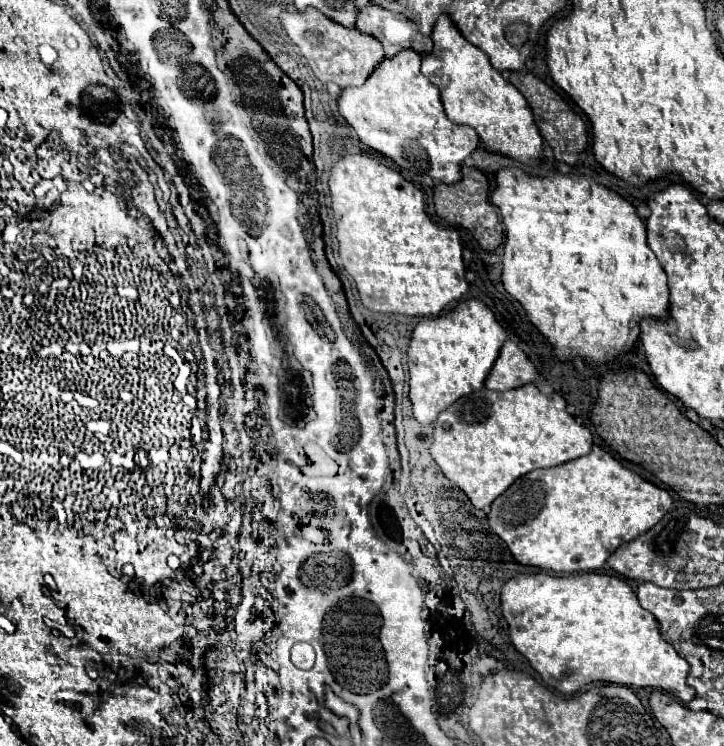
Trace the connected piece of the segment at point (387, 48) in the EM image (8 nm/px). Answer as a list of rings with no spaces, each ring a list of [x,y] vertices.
[[[374,3],[360,9],[356,27],[364,33],[374,35],[382,43],[386,57],[392,57],[408,47],[416,49],[418,53],[432,51],[432,39],[420,35],[420,31],[416,31],[416,23],[412,23],[404,15],[376,7]]]

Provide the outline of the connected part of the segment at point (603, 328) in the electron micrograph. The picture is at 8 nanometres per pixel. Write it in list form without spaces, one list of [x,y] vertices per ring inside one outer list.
[[[500,169],[496,171],[496,187],[492,191],[490,201],[500,209],[502,221],[506,225],[506,245],[504,245],[504,257],[502,257],[502,281],[506,291],[522,303],[522,307],[528,313],[528,319],[540,329],[540,333],[556,347],[560,359],[572,359],[574,355],[584,357],[586,361],[598,365],[604,361],[612,361],[620,353],[632,349],[640,335],[640,321],[644,317],[664,317],[668,315],[668,287],[666,287],[666,273],[662,265],[658,263],[656,255],[650,251],[646,243],[646,225],[638,217],[636,209],[618,193],[610,191],[608,187],[596,183],[592,177],[586,175],[564,175],[558,171],[548,173],[546,177],[528,175],[522,169]]]

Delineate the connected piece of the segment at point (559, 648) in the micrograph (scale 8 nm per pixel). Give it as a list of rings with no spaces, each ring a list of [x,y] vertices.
[[[520,573],[506,581],[502,587],[502,613],[510,627],[510,639],[514,647],[530,661],[540,673],[544,683],[559,693],[576,693],[586,683],[606,681],[632,687],[654,687],[674,693],[684,703],[696,697],[696,691],[688,687],[688,661],[682,659],[670,643],[664,643],[656,617],[644,611],[636,599],[634,589],[618,575],[608,573]]]

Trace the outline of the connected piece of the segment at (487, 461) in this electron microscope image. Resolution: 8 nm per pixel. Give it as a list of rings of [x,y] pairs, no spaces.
[[[524,385],[506,393],[496,393],[488,389],[472,391],[464,395],[446,411],[440,413],[434,427],[434,441],[430,453],[440,465],[442,473],[454,481],[472,501],[476,509],[488,509],[492,501],[504,493],[520,475],[526,475],[538,467],[554,467],[592,451],[592,433],[588,427],[574,421],[566,411],[566,403],[558,393],[544,395],[538,387]]]

